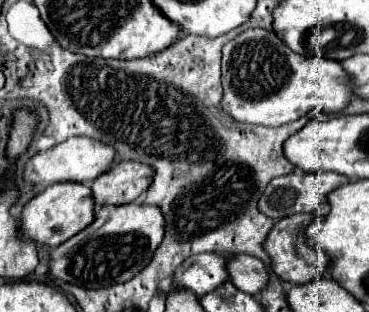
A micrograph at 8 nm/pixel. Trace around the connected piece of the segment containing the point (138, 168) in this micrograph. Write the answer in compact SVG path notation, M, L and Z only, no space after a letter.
M119 162L93 180L95 206L119 206L137 200L153 180L153 168L141 162Z

